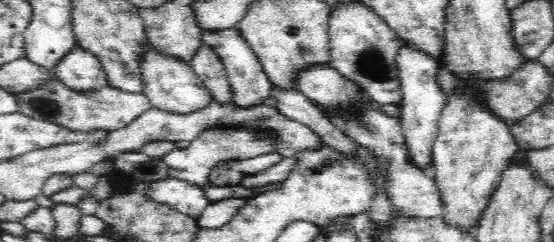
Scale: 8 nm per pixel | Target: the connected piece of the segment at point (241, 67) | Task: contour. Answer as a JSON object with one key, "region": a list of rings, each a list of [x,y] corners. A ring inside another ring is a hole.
{"region":[[[227,29],[202,34],[203,42],[215,48],[225,66],[225,74],[230,86],[231,104],[243,110],[261,108],[274,98],[272,84],[262,69],[256,54],[237,30]]]}

